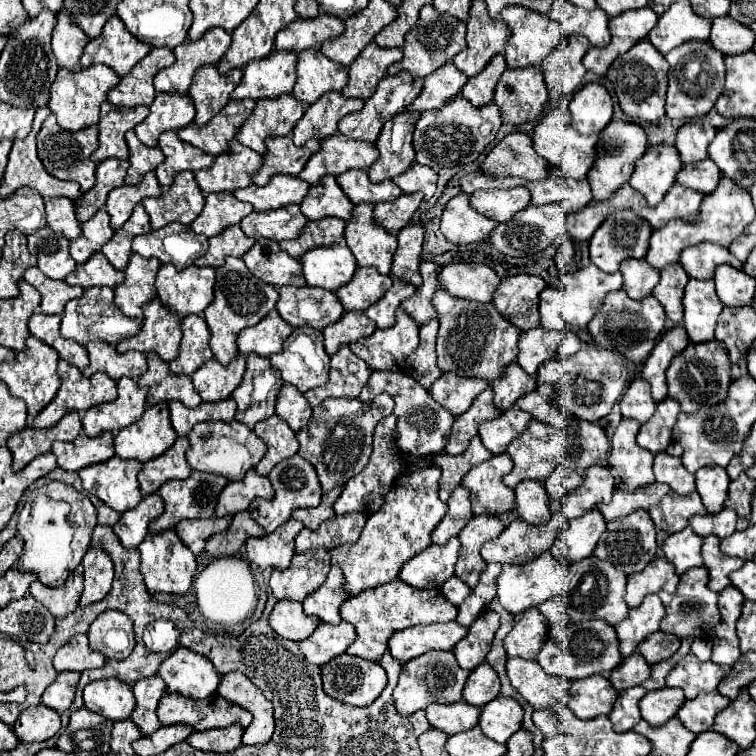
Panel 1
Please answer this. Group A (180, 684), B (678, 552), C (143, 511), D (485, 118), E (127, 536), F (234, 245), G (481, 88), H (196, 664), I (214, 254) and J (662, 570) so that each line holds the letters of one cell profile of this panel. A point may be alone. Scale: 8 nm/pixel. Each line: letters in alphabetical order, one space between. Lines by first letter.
A H
B
C E
D
F I
G
J

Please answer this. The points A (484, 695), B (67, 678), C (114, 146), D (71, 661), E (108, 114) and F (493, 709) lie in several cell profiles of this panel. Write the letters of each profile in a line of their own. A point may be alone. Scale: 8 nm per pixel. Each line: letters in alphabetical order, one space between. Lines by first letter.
A
B
C E
D
F

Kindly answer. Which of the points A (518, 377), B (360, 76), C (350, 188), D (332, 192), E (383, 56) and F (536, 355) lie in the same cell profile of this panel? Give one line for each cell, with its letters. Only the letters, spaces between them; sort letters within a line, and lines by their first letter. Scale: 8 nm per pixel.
A
B E
C
D
F

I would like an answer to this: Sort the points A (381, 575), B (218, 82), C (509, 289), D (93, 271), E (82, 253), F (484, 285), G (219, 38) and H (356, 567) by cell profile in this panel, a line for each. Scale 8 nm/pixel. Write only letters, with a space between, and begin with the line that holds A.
A H
B
C
D
E
F
G

